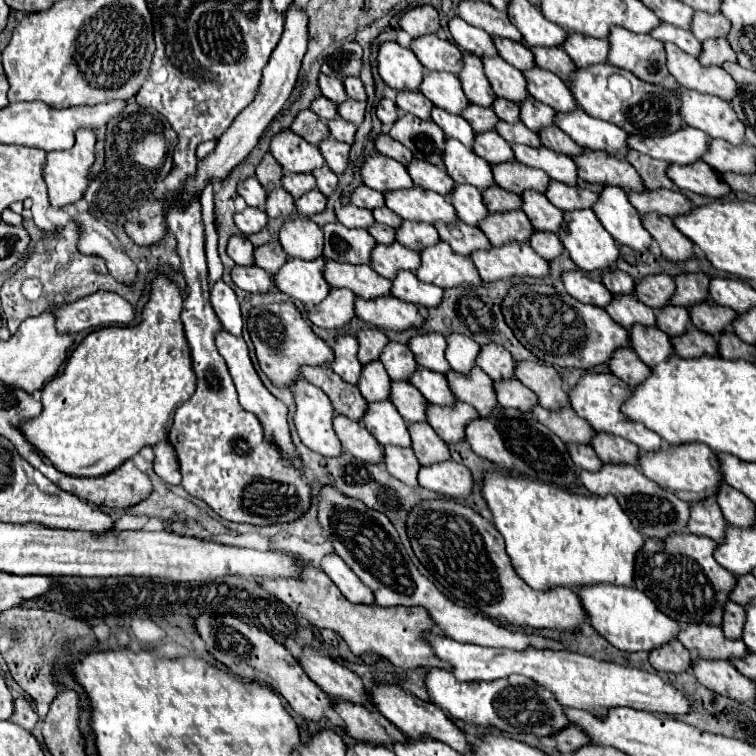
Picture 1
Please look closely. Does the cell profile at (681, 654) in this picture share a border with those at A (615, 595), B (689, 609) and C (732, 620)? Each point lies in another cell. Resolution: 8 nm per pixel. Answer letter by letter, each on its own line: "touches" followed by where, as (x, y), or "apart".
A: touches (663, 643)
B: apart
C: apart

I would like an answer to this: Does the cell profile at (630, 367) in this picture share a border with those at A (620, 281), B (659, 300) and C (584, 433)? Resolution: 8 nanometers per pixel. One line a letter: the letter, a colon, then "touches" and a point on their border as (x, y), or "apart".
A: apart
B: apart
C: apart

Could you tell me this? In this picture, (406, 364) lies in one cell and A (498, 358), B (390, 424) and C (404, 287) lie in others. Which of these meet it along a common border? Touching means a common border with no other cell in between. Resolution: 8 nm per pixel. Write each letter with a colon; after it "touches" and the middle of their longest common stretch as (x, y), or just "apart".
A: apart
B: apart
C: apart

